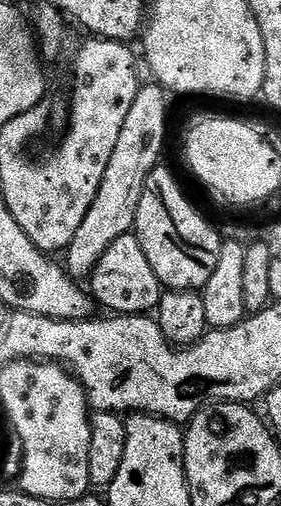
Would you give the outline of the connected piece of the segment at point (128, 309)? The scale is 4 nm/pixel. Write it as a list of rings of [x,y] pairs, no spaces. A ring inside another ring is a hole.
[[[135,234],[115,238],[111,246],[107,246],[107,254],[99,258],[97,269],[91,277],[91,296],[98,305],[101,304],[113,314],[135,316],[149,314],[161,301],[162,287],[159,278],[155,278],[155,270],[151,270],[151,262],[147,262],[147,254],[143,254],[143,246]]]

